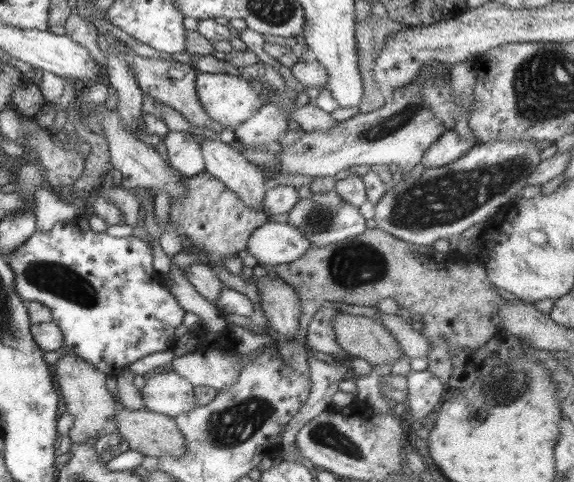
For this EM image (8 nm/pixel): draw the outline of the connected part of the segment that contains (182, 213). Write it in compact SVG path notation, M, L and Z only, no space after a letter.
M206 171L183 180L185 195L171 202L169 220L179 226L189 241L210 260L219 261L247 250L248 239L254 230L269 220L268 214L250 208L228 190L226 185Z

